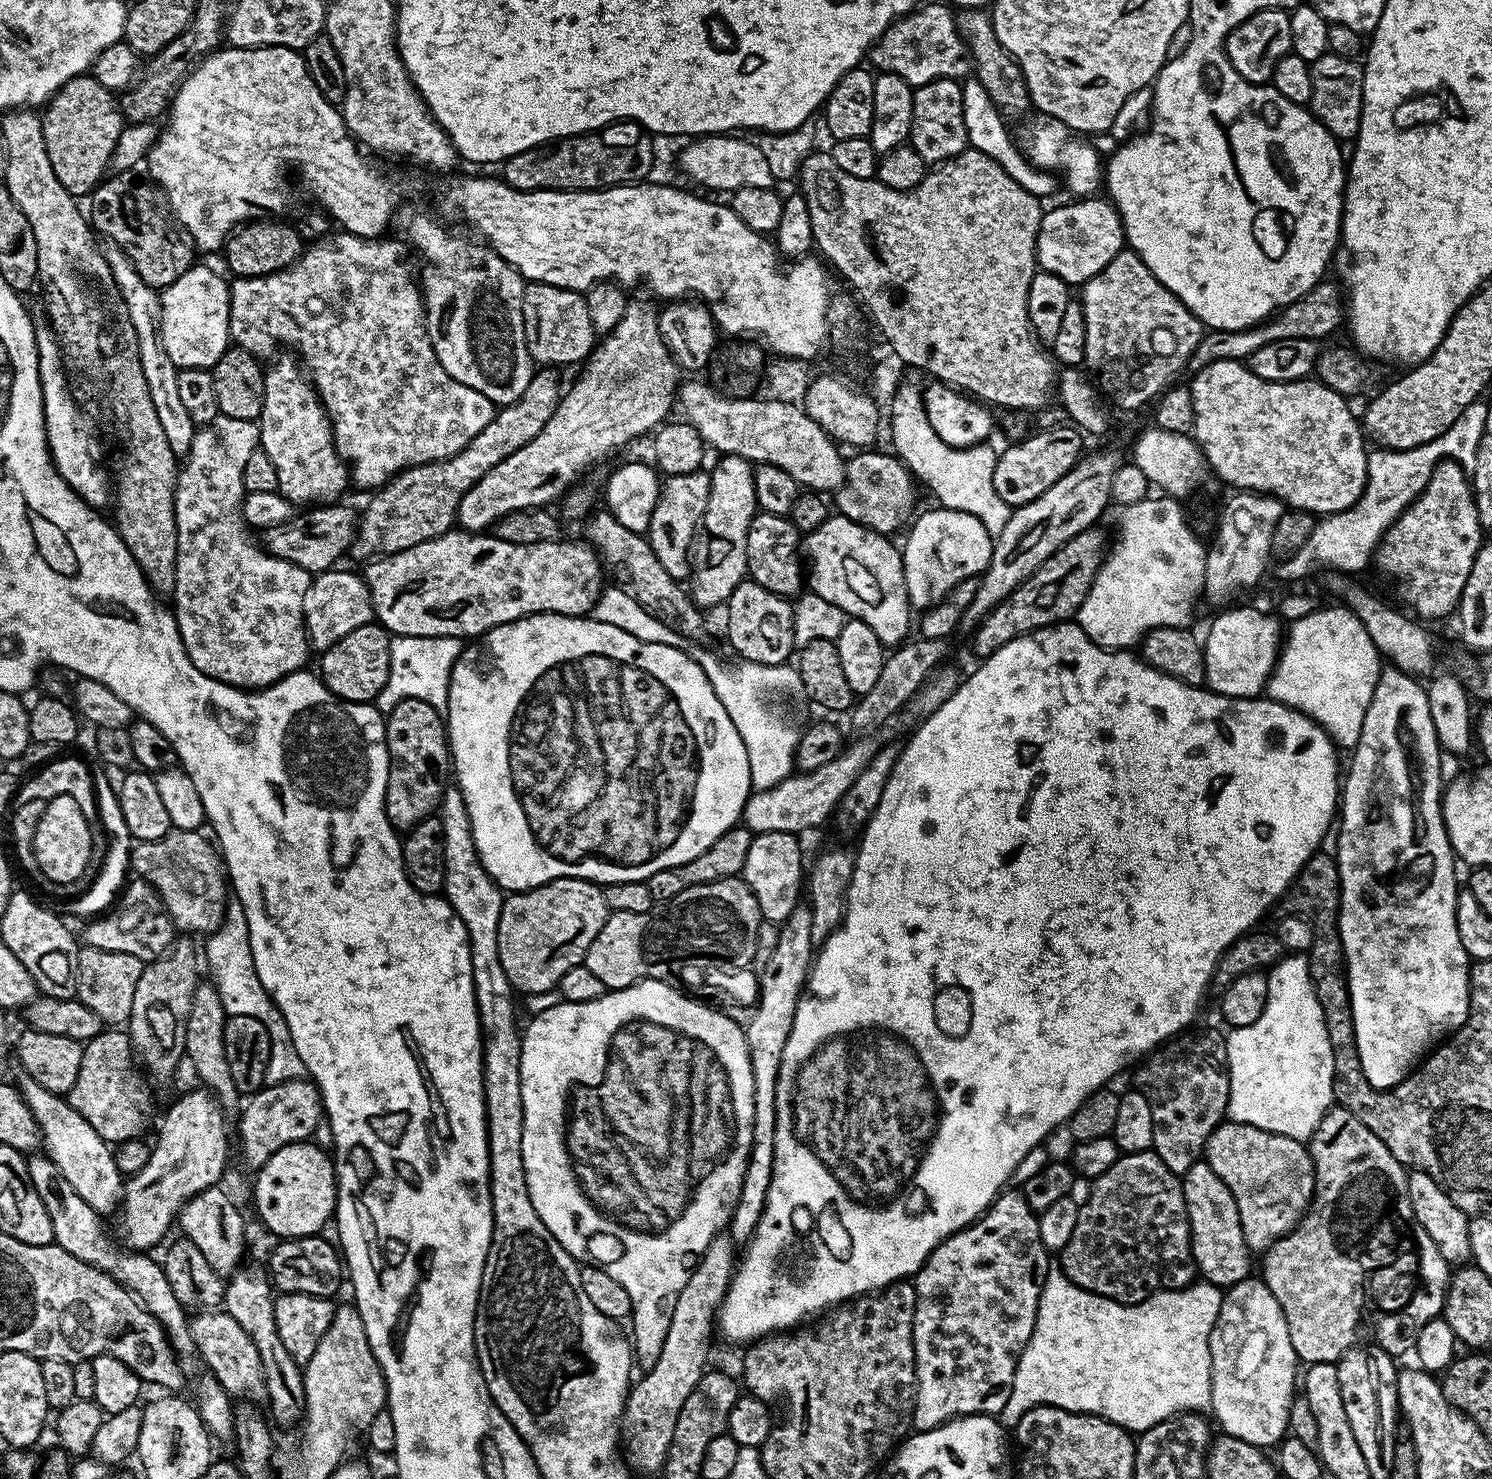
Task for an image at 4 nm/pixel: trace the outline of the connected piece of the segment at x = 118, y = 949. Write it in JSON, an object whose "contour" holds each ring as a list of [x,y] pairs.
{"contour":[[[139,878],[133,881],[132,885],[127,885],[128,897],[120,909],[117,907],[109,910],[85,923],[88,925],[84,928],[83,943],[87,947],[110,950],[114,954],[134,954],[134,958],[151,962],[172,947],[172,941],[177,939],[178,929],[172,923],[164,903],[160,901],[160,895],[146,881]]]}

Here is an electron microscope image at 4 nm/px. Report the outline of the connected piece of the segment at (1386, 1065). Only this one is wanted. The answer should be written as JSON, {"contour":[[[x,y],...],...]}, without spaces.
{"contour":[[[1388,666],[1381,671],[1369,709],[1362,721],[1361,737],[1354,751],[1352,761],[1346,764],[1346,775],[1342,780],[1342,803],[1339,805],[1338,821],[1340,837],[1338,852],[1335,856],[1336,869],[1340,872],[1340,941],[1344,947],[1344,963],[1348,978],[1348,997],[1352,1000],[1352,1025],[1358,1046],[1358,1058],[1364,1071],[1366,1082],[1372,1088],[1392,1088],[1409,1079],[1410,1073],[1443,1041],[1451,1037],[1457,1029],[1467,1022],[1471,1006],[1471,982],[1469,980],[1470,957],[1458,938],[1456,921],[1456,864],[1452,844],[1448,840],[1448,831],[1444,825],[1442,811],[1442,779],[1440,764],[1442,749],[1436,739],[1434,718],[1430,718],[1428,689],[1417,677],[1401,672],[1395,666]]]}

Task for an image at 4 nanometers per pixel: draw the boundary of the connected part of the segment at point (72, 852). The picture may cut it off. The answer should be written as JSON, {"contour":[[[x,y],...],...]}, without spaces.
{"contour":[[[56,796],[45,803],[42,818],[38,818],[38,830],[34,830],[34,858],[40,867],[39,875],[52,884],[72,884],[84,880],[86,862],[90,862],[90,830],[78,802],[69,796]]]}

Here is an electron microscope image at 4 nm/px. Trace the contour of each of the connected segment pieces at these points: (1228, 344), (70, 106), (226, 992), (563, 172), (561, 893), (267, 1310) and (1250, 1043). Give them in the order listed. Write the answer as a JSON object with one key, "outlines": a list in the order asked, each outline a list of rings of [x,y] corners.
{"outlines":[[[[1325,278],[1316,284],[1306,294],[1302,294],[1302,298],[1298,298],[1294,302],[1290,302],[1285,308],[1279,309],[1275,314],[1266,320],[1260,321],[1252,328],[1244,328],[1242,331],[1218,331],[1211,329],[1201,337],[1198,346],[1192,351],[1191,358],[1188,359],[1186,365],[1189,373],[1195,374],[1200,372],[1209,365],[1210,362],[1222,360],[1238,360],[1243,361],[1248,356],[1260,349],[1261,346],[1267,346],[1269,342],[1282,342],[1282,338],[1310,338],[1317,342],[1323,341],[1323,336],[1328,336],[1336,327],[1343,325],[1346,320],[1346,296],[1342,291],[1341,285],[1335,279]]],[[[91,74],[69,75],[67,82],[47,101],[42,112],[42,134],[46,138],[46,150],[50,154],[50,166],[54,166],[54,174],[58,174],[58,182],[66,186],[70,195],[83,198],[105,179],[111,154],[118,143],[119,135],[126,127],[126,121],[120,114],[117,97],[109,92],[102,82],[98,82]]],[[[239,903],[227,905],[223,924],[207,937],[208,945],[202,948],[202,956],[206,968],[212,971],[211,983],[216,985],[220,1001],[228,1016],[246,1014],[250,1018],[258,1018],[272,1039],[272,1057],[270,1066],[266,1066],[265,1085],[299,1080],[305,1075],[302,1058],[298,1058],[298,1050],[294,1050],[290,1030],[286,1026],[286,1018],[278,1010],[278,1006],[270,997],[268,991],[258,982],[258,974],[254,970],[254,954],[250,950],[250,938],[246,918]]],[[[617,122],[608,125],[607,128],[601,128],[594,132],[585,132],[583,136],[566,136],[558,140],[553,140],[546,144],[541,144],[539,148],[531,148],[522,154],[514,154],[508,160],[503,161],[502,179],[504,183],[508,184],[511,188],[517,188],[523,192],[539,192],[541,190],[559,190],[562,192],[594,192],[603,190],[605,188],[618,188],[621,184],[639,184],[649,179],[648,171],[652,168],[652,140],[653,137],[649,135],[645,129],[640,125],[631,122]]],[[[568,876],[564,880],[551,880],[548,884],[529,888],[526,892],[505,895],[502,914],[498,918],[498,958],[513,989],[517,993],[531,994],[556,988],[566,970],[584,963],[590,942],[598,938],[598,930],[602,930],[609,915],[601,885],[590,880],[575,880]]],[[[241,1267],[227,1281],[222,1308],[238,1326],[242,1326],[242,1330],[246,1330],[250,1342],[254,1342],[254,1350],[258,1350],[264,1371],[264,1392],[272,1399],[273,1414],[284,1424],[296,1424],[304,1411],[303,1371],[301,1365],[290,1358],[286,1346],[282,1346],[282,1338],[278,1338],[278,1322],[274,1322],[274,1288],[269,1277],[261,1269],[260,1272],[256,1268]]],[[[1285,955],[1279,962],[1273,964],[1267,973],[1268,993],[1266,994],[1265,1008],[1262,1010],[1262,1014],[1258,1015],[1258,1018],[1254,1019],[1254,1022],[1251,1022],[1250,1025],[1242,1026],[1241,1028],[1232,1028],[1231,1031],[1227,1033],[1230,1094],[1228,1095],[1228,1110],[1226,1116],[1229,1121],[1238,1124],[1258,1126],[1267,1132],[1282,1134],[1283,1136],[1289,1136],[1301,1142],[1307,1142],[1312,1139],[1318,1122],[1322,1122],[1324,1113],[1333,1107],[1334,1097],[1332,1094],[1332,1083],[1334,1082],[1334,1050],[1330,1046],[1330,1034],[1326,1034],[1326,1022],[1322,1014],[1322,1006],[1318,1006],[1318,994],[1316,993],[1316,987],[1312,981],[1313,971],[1313,965],[1310,963],[1307,955]]]]}

